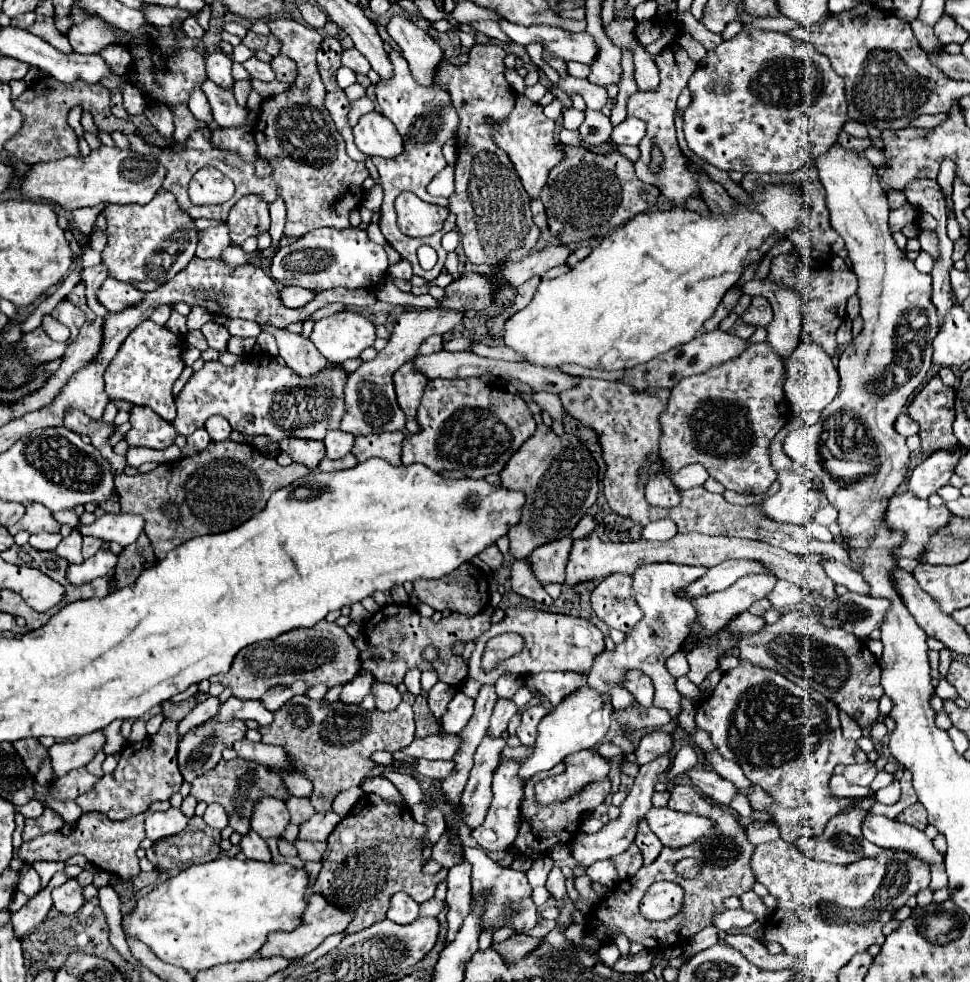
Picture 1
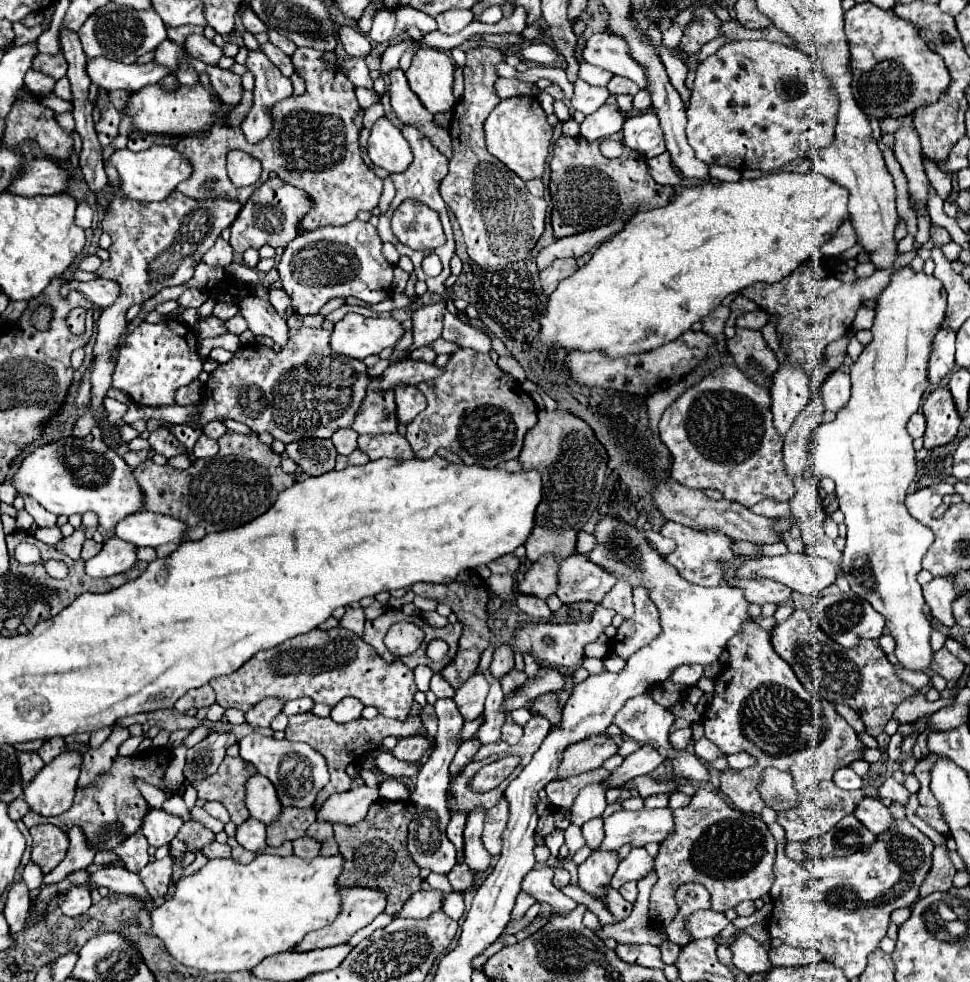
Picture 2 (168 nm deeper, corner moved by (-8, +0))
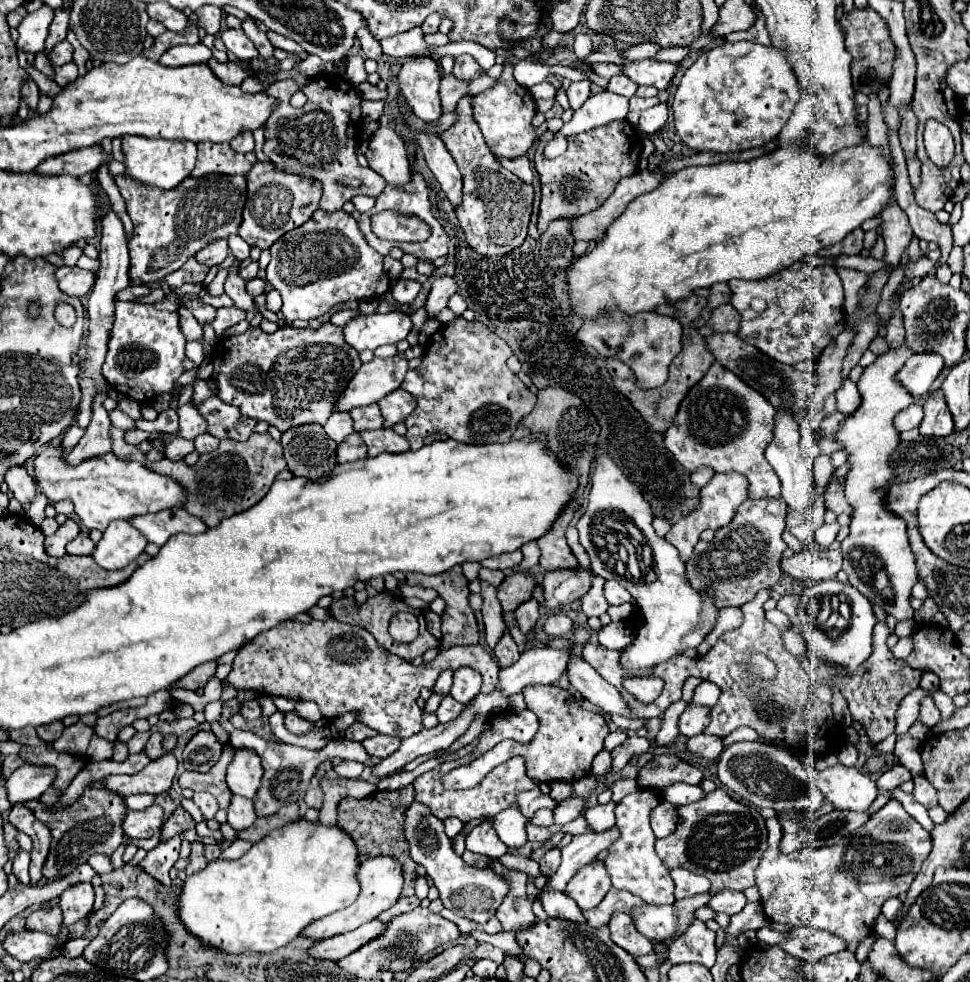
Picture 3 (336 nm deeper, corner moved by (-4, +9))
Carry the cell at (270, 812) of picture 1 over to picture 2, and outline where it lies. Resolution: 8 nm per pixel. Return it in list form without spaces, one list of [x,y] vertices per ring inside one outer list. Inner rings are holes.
[[[255,774],[253,778],[249,778],[247,782],[247,808],[249,814],[263,822],[263,824],[271,824],[281,816],[281,800],[275,792],[275,786],[269,782],[269,778]]]

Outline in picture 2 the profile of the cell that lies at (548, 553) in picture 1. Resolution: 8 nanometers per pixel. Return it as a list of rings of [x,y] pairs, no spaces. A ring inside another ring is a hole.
[[[545,554],[531,564],[529,572],[525,572],[525,580],[517,586],[517,592],[549,598],[551,594],[557,592],[557,582],[559,582],[559,560],[553,554]]]

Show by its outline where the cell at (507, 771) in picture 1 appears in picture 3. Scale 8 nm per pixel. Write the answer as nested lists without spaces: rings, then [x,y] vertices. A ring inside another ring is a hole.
[[[485,819],[483,825],[475,827],[469,837],[465,839],[465,847],[473,853],[481,853],[493,859],[499,859],[501,855],[507,853],[507,847],[499,841],[497,833],[493,833],[493,827],[489,823],[489,819]]]

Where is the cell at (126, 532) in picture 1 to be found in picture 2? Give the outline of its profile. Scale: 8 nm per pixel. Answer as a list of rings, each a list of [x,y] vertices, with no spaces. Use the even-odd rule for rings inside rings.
[[[135,512],[125,516],[115,526],[115,536],[131,542],[135,546],[151,546],[157,548],[167,542],[179,542],[185,532],[185,524],[155,512]]]

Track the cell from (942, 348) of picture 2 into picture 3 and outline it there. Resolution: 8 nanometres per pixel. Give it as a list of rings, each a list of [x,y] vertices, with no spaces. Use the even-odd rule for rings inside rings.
[[[933,353],[911,355],[895,377],[913,397],[921,397],[933,389],[933,383],[939,377],[941,369],[943,361]]]

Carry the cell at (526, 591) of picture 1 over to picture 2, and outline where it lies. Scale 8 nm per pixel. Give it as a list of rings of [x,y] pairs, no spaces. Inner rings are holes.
[[[517,594],[517,606],[521,612],[535,616],[539,620],[547,620],[551,616],[551,610],[543,598],[531,596],[531,594]]]

